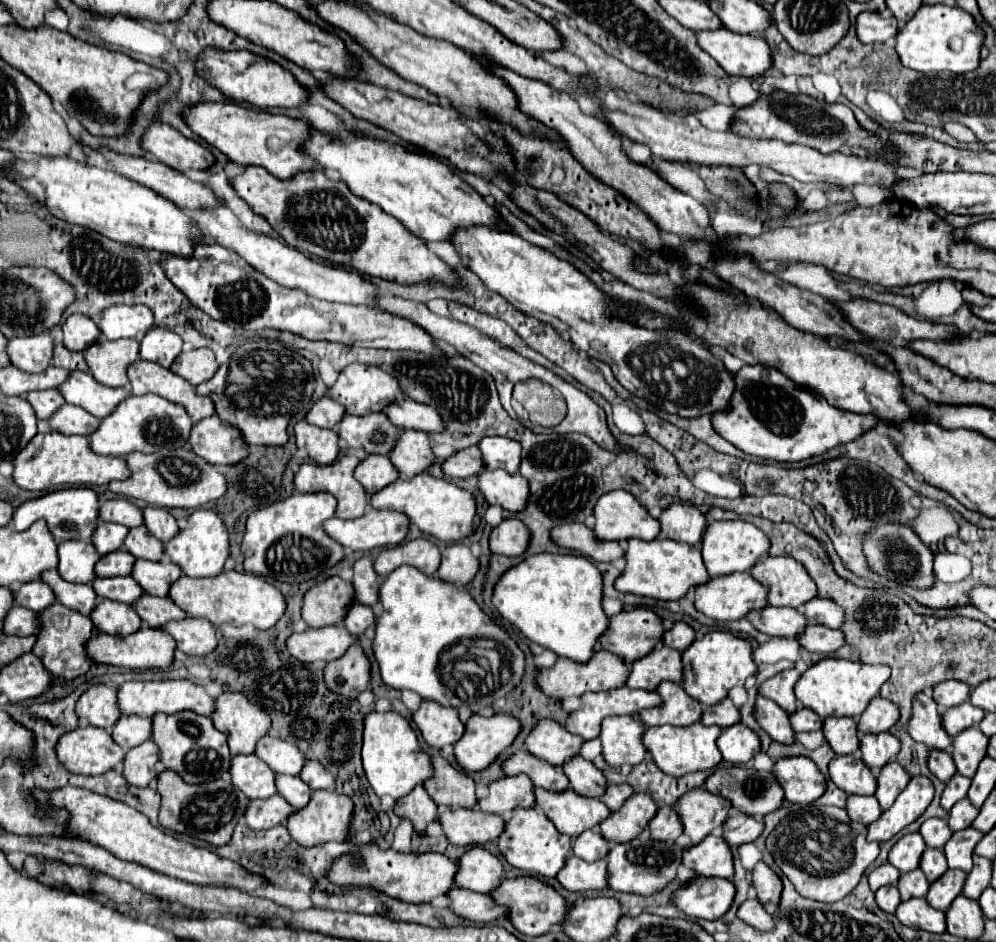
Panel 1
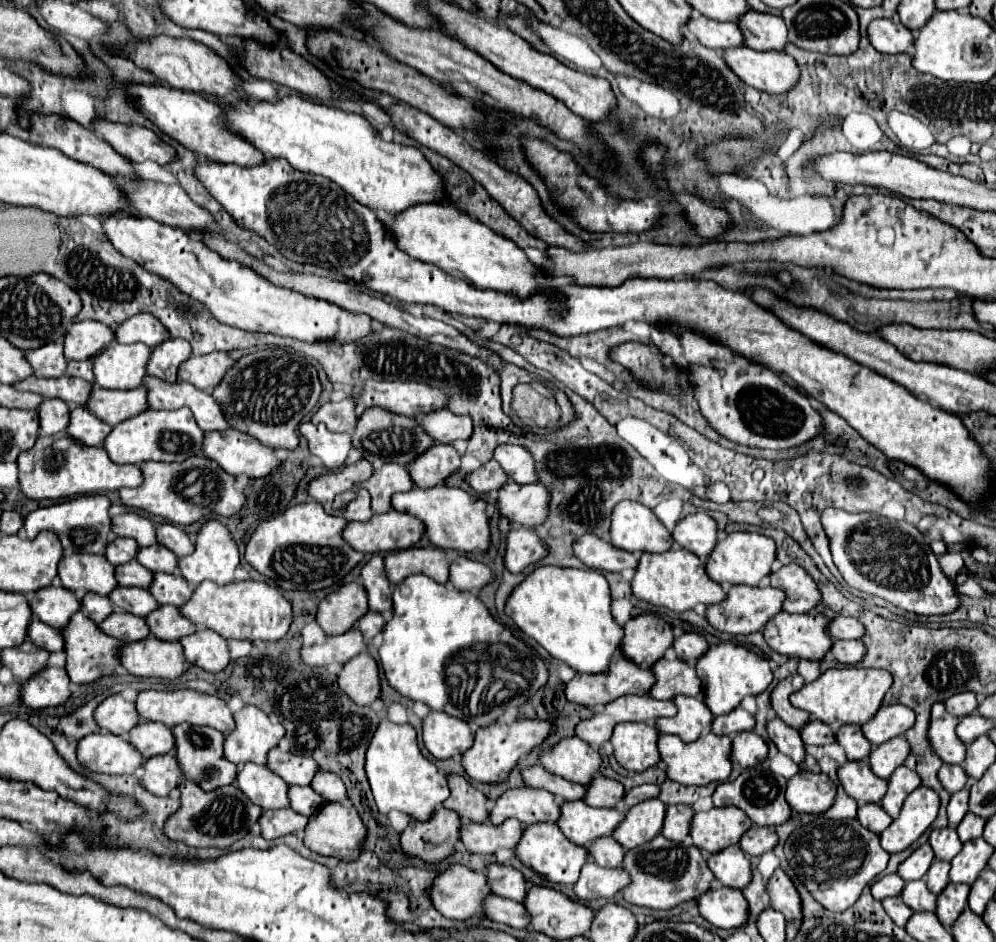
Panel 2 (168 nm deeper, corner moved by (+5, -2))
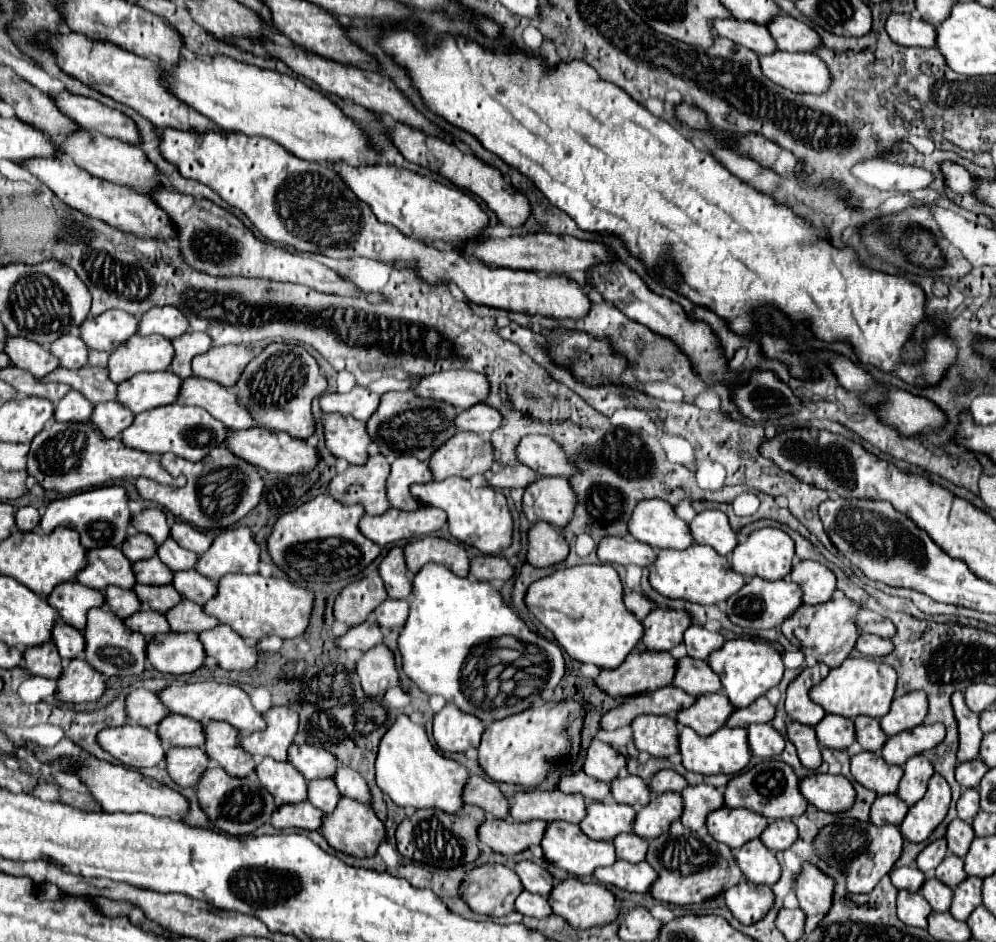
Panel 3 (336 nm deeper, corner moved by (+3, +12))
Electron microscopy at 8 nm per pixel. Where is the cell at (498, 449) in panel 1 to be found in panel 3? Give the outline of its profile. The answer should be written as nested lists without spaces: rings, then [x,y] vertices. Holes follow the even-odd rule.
[[[530,434],[516,446],[518,462],[530,466],[540,476],[572,476],[576,470],[566,460],[562,448],[548,436]]]

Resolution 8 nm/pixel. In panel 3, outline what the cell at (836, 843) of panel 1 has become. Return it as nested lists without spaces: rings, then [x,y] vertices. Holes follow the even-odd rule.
[[[846,814],[840,816],[838,822],[824,826],[816,838],[814,848],[828,864],[836,866],[846,874],[846,888],[854,894],[866,894],[870,892],[884,874],[888,874],[898,860],[902,852],[902,834],[898,832],[898,826],[874,826],[872,822],[858,822],[856,818],[850,818]]]

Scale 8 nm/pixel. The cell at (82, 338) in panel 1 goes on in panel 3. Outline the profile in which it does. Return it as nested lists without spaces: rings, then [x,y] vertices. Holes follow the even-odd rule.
[[[106,310],[100,316],[86,318],[80,326],[80,338],[88,348],[110,352],[120,342],[130,338],[136,332],[138,320],[132,314],[122,310]]]

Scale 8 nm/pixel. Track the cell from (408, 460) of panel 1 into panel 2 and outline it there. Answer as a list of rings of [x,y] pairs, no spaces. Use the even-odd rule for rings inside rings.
[[[436,444],[432,452],[424,452],[416,464],[408,470],[414,484],[420,488],[434,488],[438,484],[444,484],[448,476],[460,470],[460,454],[454,446],[442,446]]]

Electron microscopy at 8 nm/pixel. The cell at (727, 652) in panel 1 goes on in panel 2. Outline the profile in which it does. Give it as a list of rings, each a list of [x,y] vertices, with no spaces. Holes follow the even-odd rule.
[[[732,642],[710,646],[706,656],[702,656],[696,662],[696,672],[698,672],[702,686],[704,686],[706,704],[714,716],[730,714],[732,710],[736,710],[740,706],[744,696],[762,694],[774,678],[770,662],[766,658],[758,656],[756,652],[752,652],[740,644],[732,644]]]

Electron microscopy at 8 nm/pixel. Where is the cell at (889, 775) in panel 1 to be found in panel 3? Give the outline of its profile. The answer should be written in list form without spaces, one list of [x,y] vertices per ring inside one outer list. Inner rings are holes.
[[[918,754],[914,758],[908,758],[908,762],[904,764],[904,776],[900,780],[896,796],[902,798],[902,802],[906,802],[908,806],[912,806],[926,792],[928,778],[932,774],[934,774],[934,768],[928,758],[918,756]]]

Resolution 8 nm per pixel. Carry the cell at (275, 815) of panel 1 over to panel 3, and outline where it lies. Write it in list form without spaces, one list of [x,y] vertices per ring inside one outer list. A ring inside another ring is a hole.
[[[308,800],[300,804],[286,804],[278,806],[272,814],[270,824],[274,828],[306,828],[318,830],[322,824],[322,810],[312,806]]]

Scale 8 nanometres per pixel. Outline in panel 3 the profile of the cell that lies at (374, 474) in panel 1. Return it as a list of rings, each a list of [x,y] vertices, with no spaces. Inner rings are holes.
[[[414,456],[396,458],[390,468],[390,478],[386,480],[386,496],[390,506],[400,510],[416,510],[420,506],[418,500],[410,494],[410,484],[414,482],[430,482],[432,472],[426,462],[420,462]]]

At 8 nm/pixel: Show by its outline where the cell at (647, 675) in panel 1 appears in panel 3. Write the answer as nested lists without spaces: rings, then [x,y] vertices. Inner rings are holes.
[[[688,656],[676,662],[676,674],[672,684],[686,690],[690,696],[718,692],[722,688],[722,684],[718,682],[718,676],[712,672],[706,660],[696,660]]]

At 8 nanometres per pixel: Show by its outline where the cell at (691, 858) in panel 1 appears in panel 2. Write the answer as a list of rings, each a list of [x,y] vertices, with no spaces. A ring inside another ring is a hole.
[[[740,846],[726,848],[716,856],[710,854],[708,866],[716,874],[716,880],[720,880],[728,888],[742,890],[752,882],[752,864]]]

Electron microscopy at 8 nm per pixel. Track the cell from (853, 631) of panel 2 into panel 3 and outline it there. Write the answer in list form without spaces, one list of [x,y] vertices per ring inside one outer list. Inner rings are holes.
[[[860,606],[858,614],[856,614],[856,618],[854,618],[854,624],[856,624],[862,632],[878,634],[878,636],[882,636],[882,638],[892,638],[894,632],[896,632],[894,624],[892,624],[888,618],[880,616],[878,612],[874,612],[874,610],[866,608],[866,606]]]

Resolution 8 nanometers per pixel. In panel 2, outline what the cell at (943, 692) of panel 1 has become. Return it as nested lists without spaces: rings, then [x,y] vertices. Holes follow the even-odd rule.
[[[962,692],[962,694],[950,696],[944,704],[946,704],[948,712],[952,712],[952,714],[958,716],[958,718],[964,718],[964,716],[976,712],[976,708],[978,708],[976,694],[972,694],[972,692]]]

